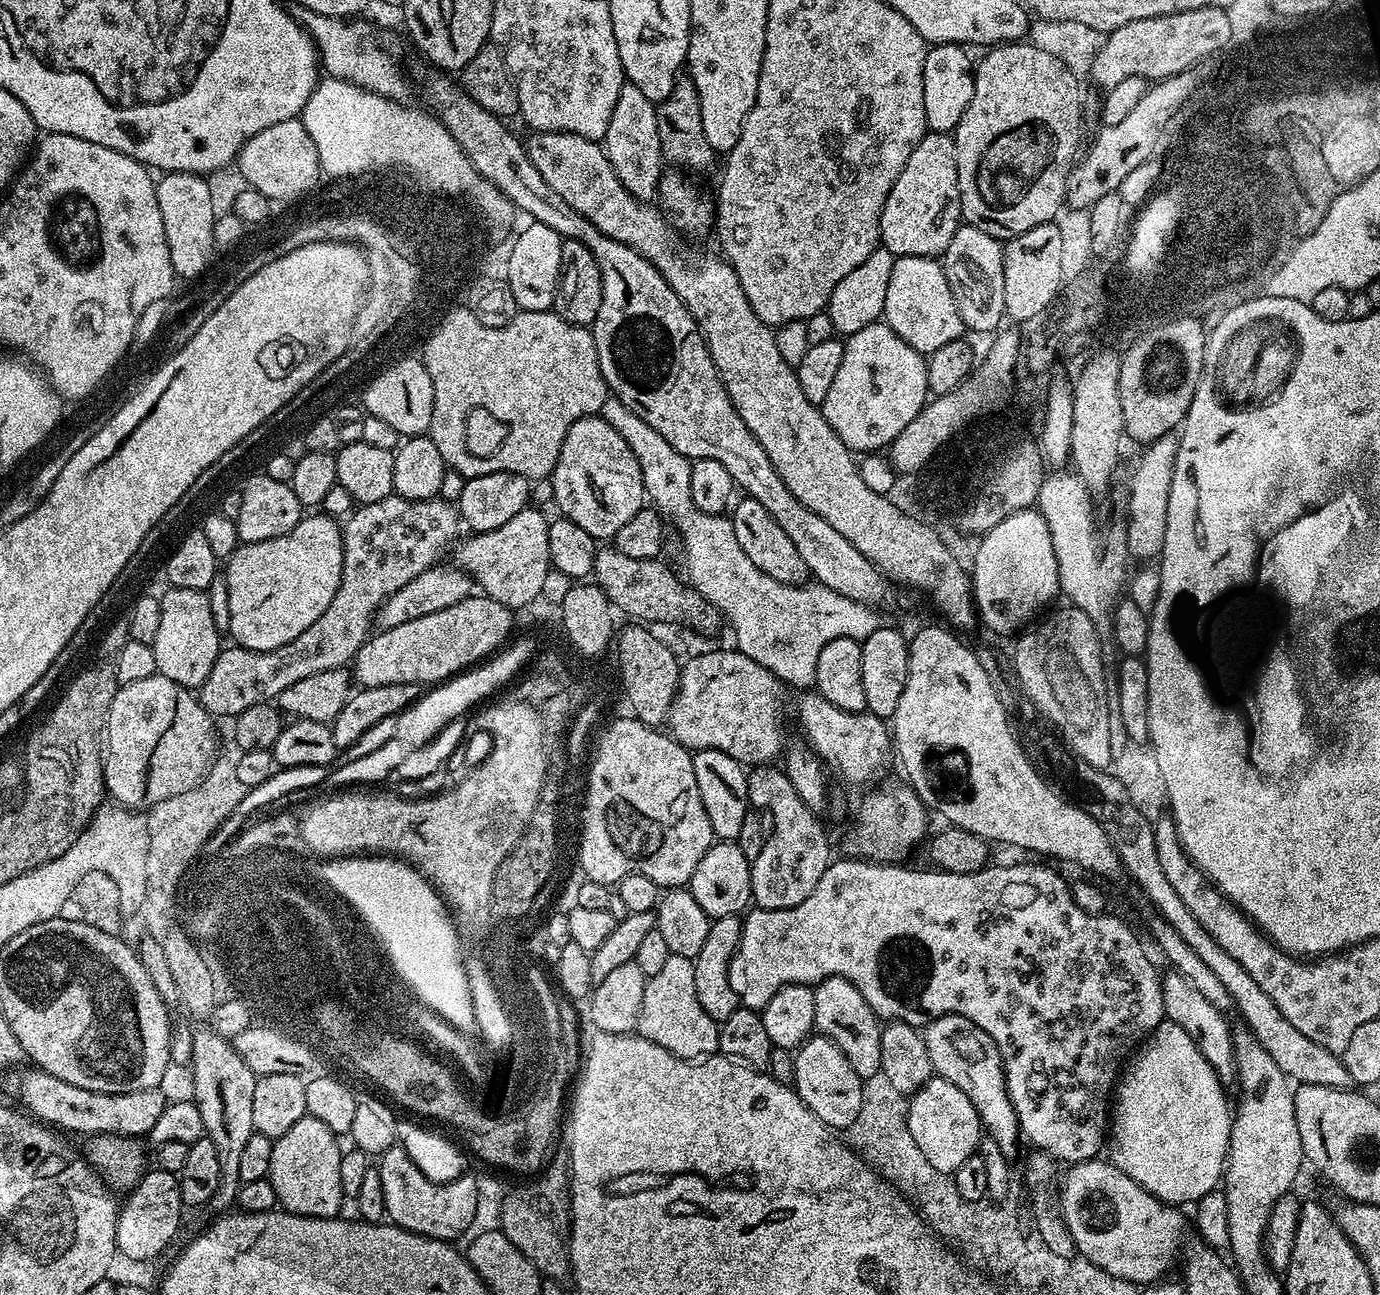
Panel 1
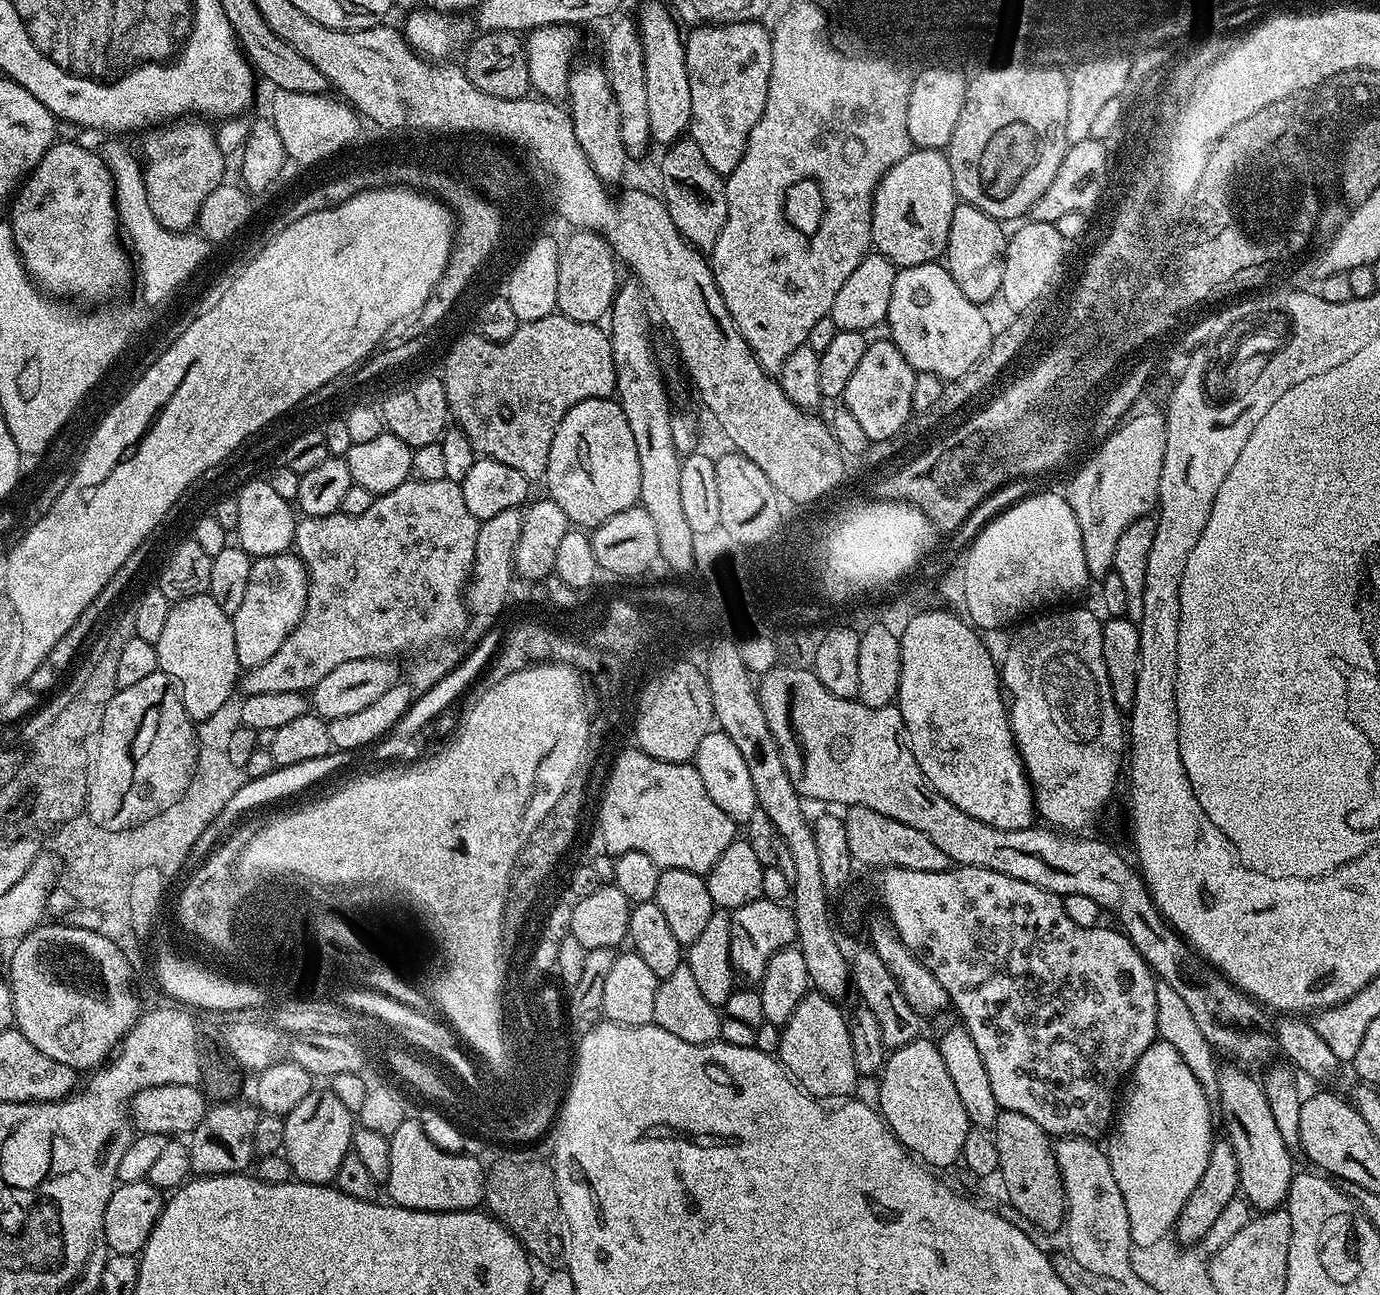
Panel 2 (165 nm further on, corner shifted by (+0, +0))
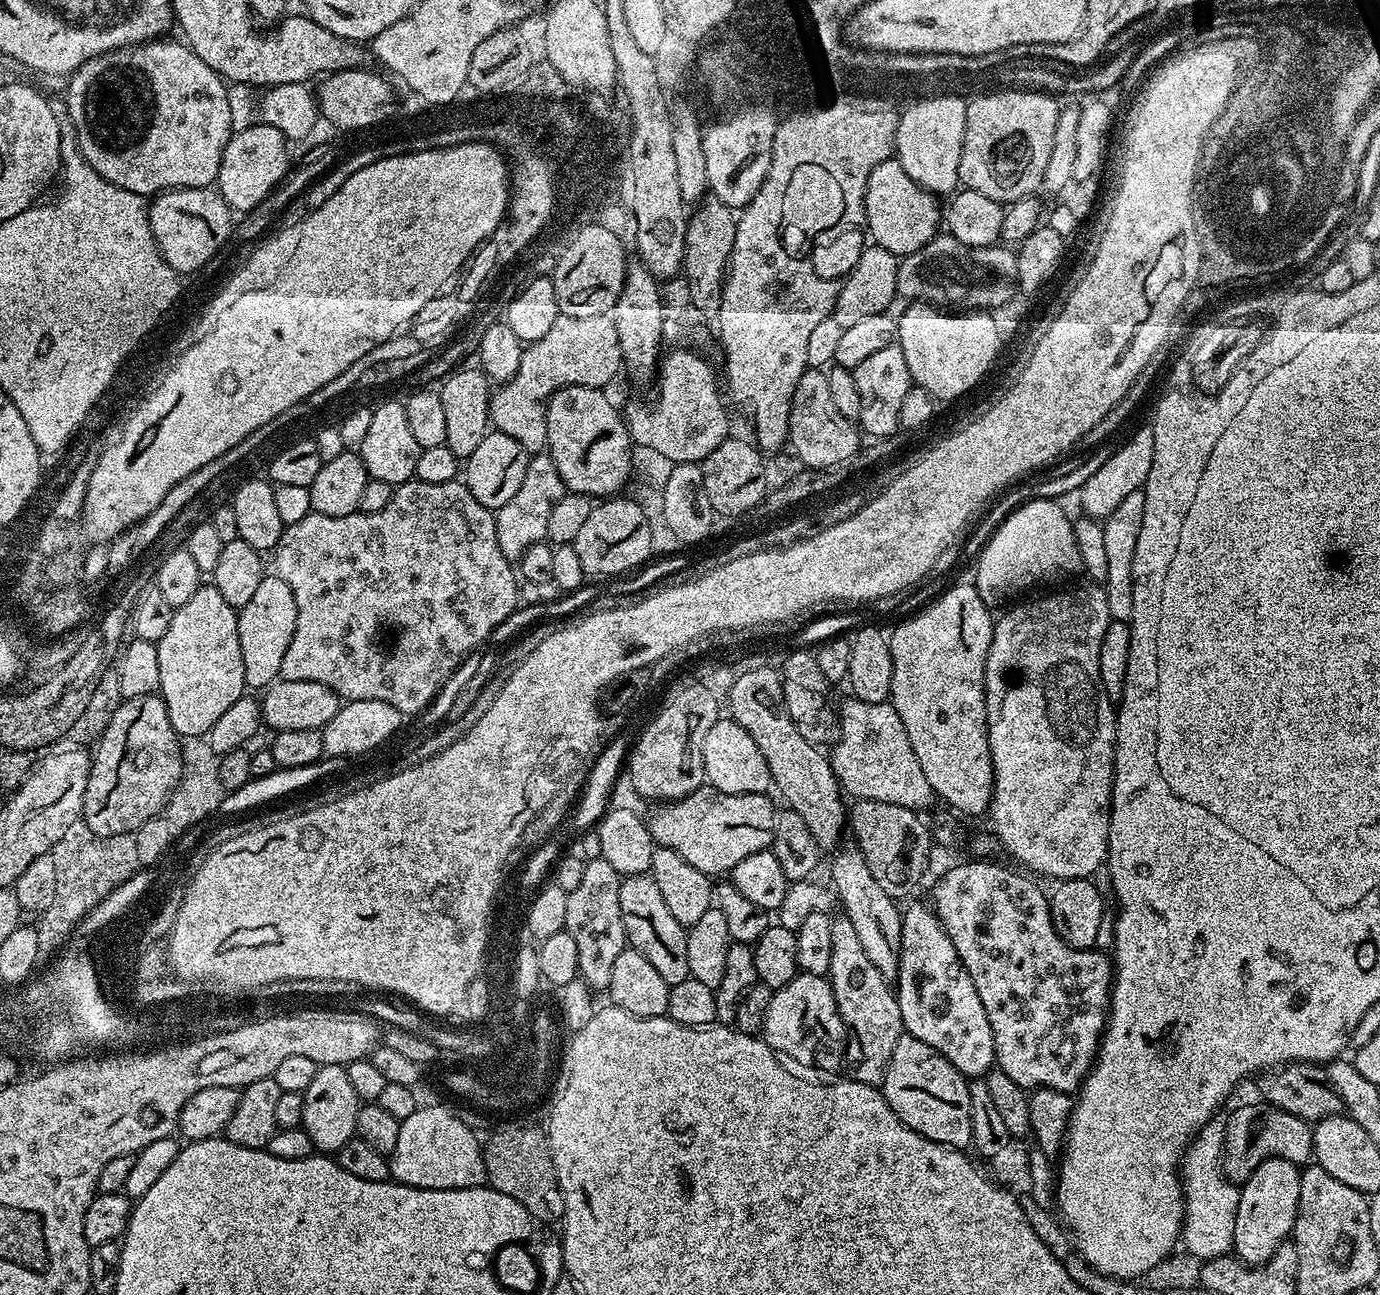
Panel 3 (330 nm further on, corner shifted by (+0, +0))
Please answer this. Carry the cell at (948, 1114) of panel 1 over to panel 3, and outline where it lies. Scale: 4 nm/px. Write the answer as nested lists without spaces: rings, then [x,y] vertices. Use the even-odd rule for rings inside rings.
[[[905,1034],[898,1038],[898,1046],[894,1046],[894,1054],[890,1054],[882,1091],[886,1102],[894,1110],[894,1114],[898,1114],[900,1121],[910,1130],[939,1144],[946,1144],[949,1148],[964,1150],[972,1143],[968,1085],[969,1081],[966,1077],[946,1057],[938,1054],[930,1046],[926,1046],[926,1042]]]

